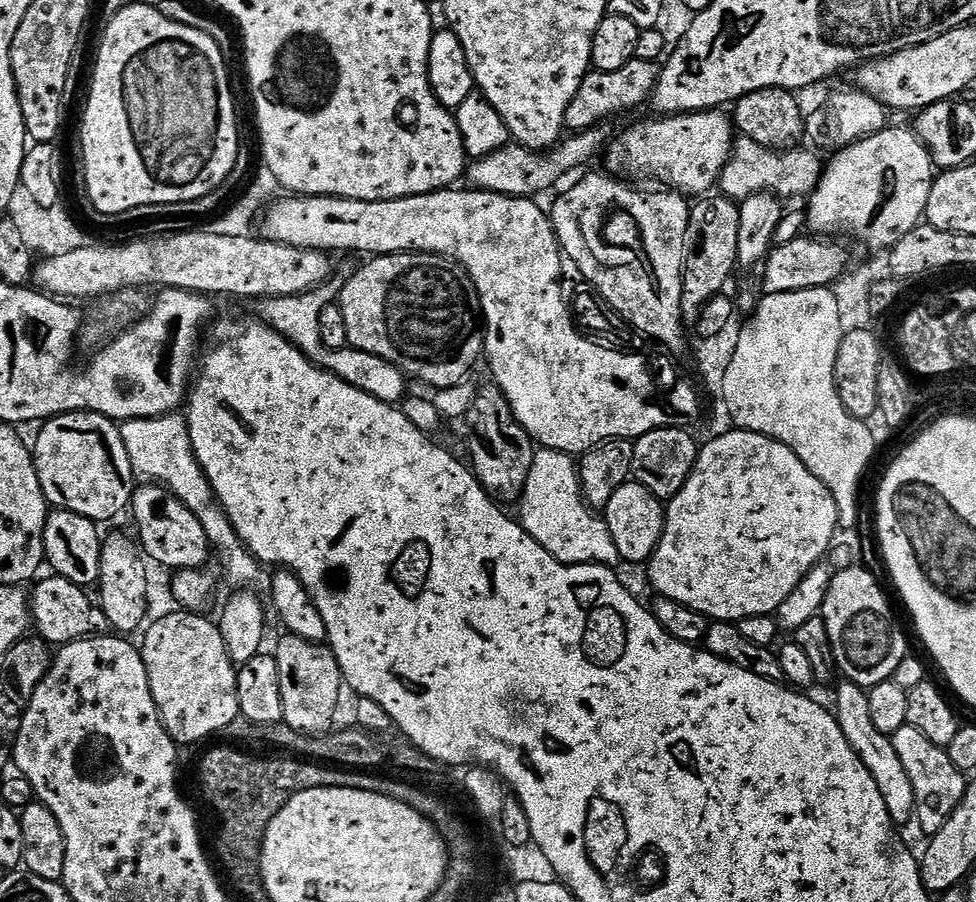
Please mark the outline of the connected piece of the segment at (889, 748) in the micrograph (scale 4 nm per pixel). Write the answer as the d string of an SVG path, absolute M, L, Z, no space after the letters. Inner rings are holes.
M844 680L836 688L836 708L834 715L842 734L846 734L846 742L858 754L862 766L870 770L870 778L874 778L878 791L886 802L886 810L890 814L893 825L901 826L907 820L911 821L916 814L916 799L914 798L914 785L902 767L897 752L894 751L894 742L890 736L877 730L870 715L870 698L867 691L855 684L853 680Z

